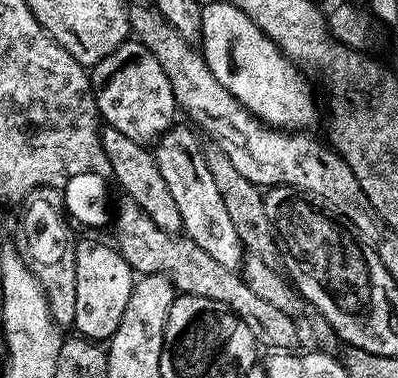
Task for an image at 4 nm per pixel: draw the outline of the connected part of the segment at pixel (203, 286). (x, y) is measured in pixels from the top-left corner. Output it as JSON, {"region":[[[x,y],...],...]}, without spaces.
{"region":[[[130,197],[121,198],[120,208],[115,208],[114,225],[116,223],[116,240],[114,246],[120,256],[131,265],[133,272],[141,276],[165,275],[173,287],[181,295],[194,297],[210,297],[210,301],[218,301],[226,305],[242,321],[250,333],[254,333],[257,344],[266,349],[292,349],[296,346],[296,322],[293,316],[282,313],[282,309],[274,309],[274,305],[258,297],[250,289],[239,270],[231,271],[224,265],[214,261],[210,253],[198,249],[194,241],[177,234],[158,229],[140,206]]]}

